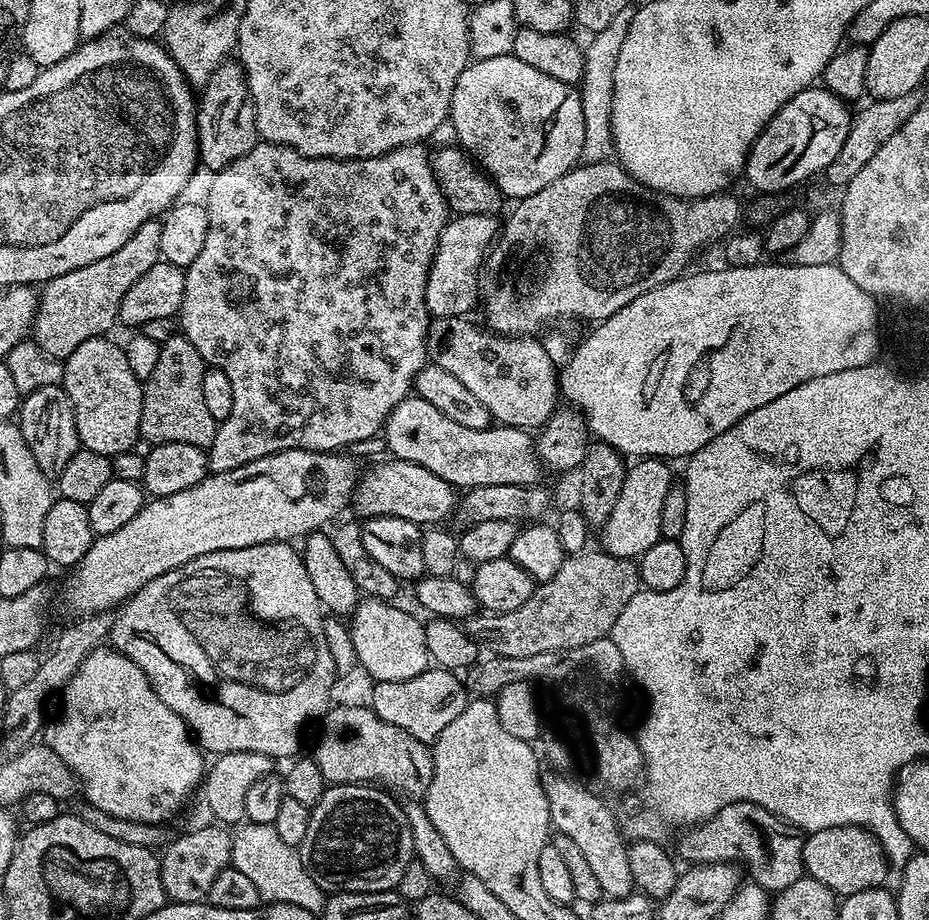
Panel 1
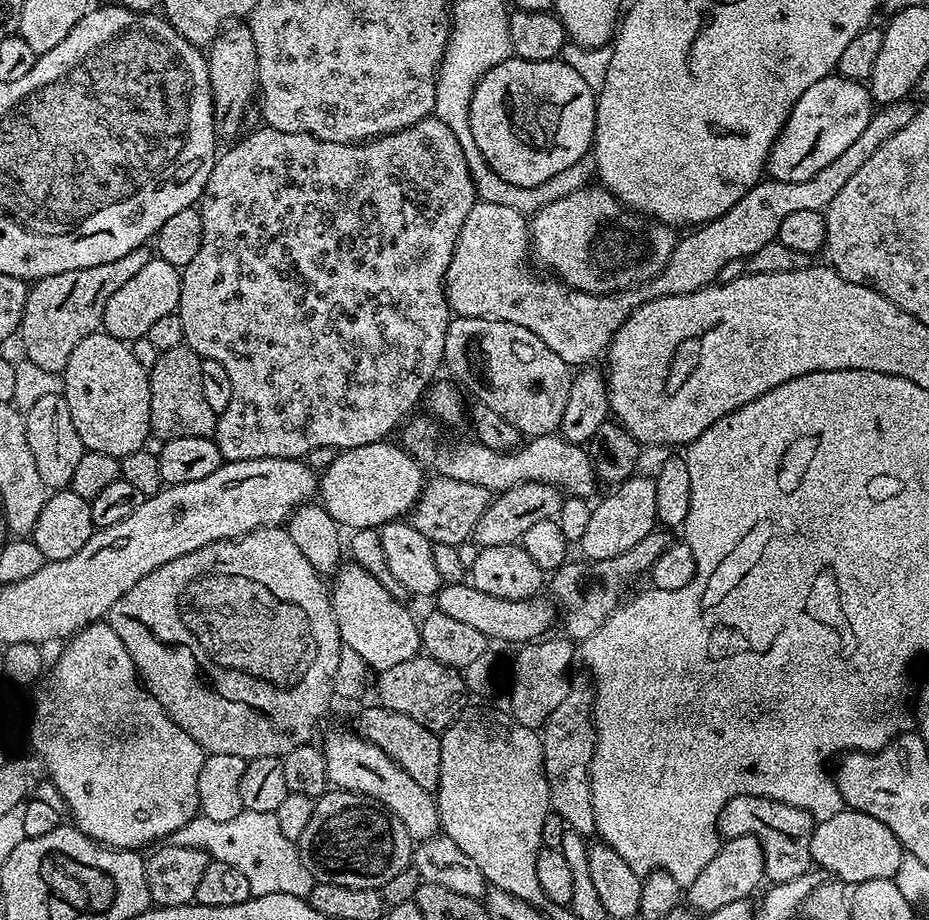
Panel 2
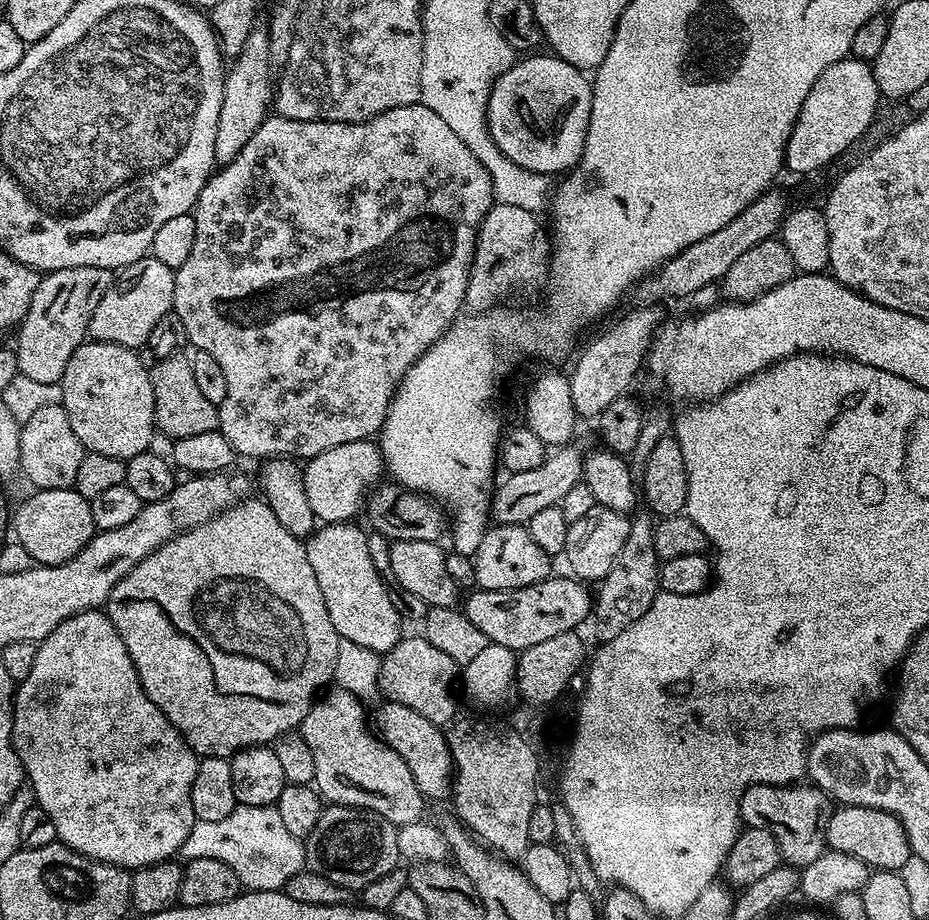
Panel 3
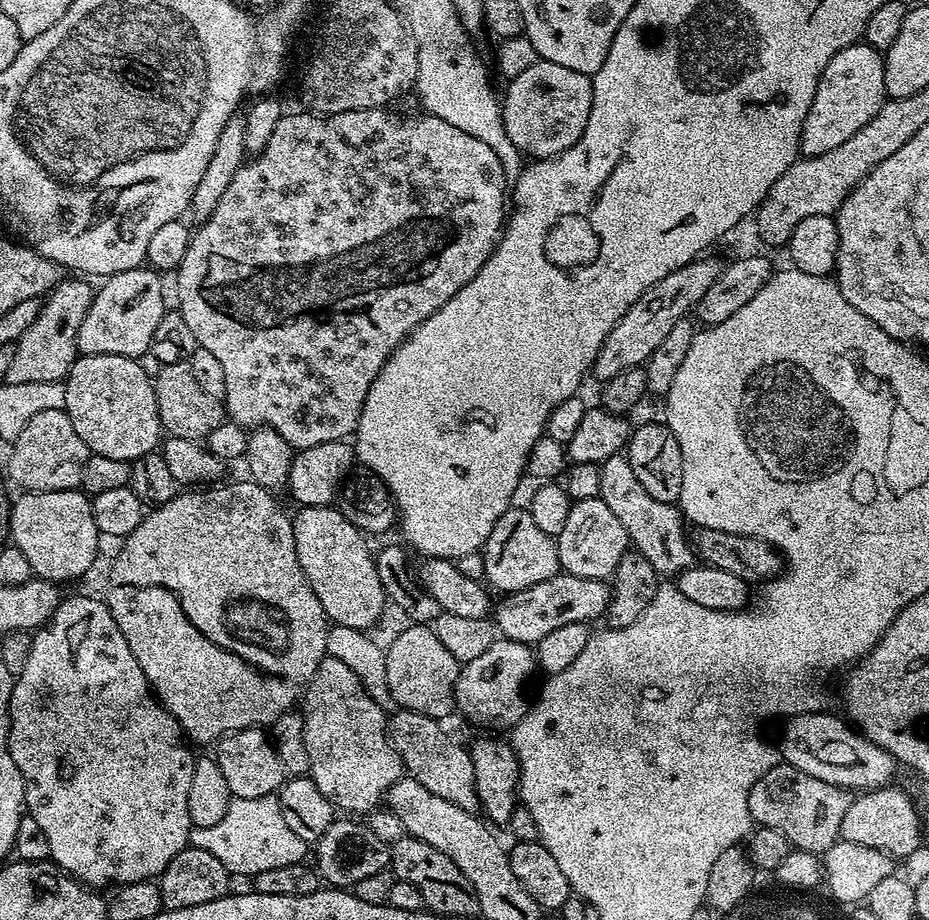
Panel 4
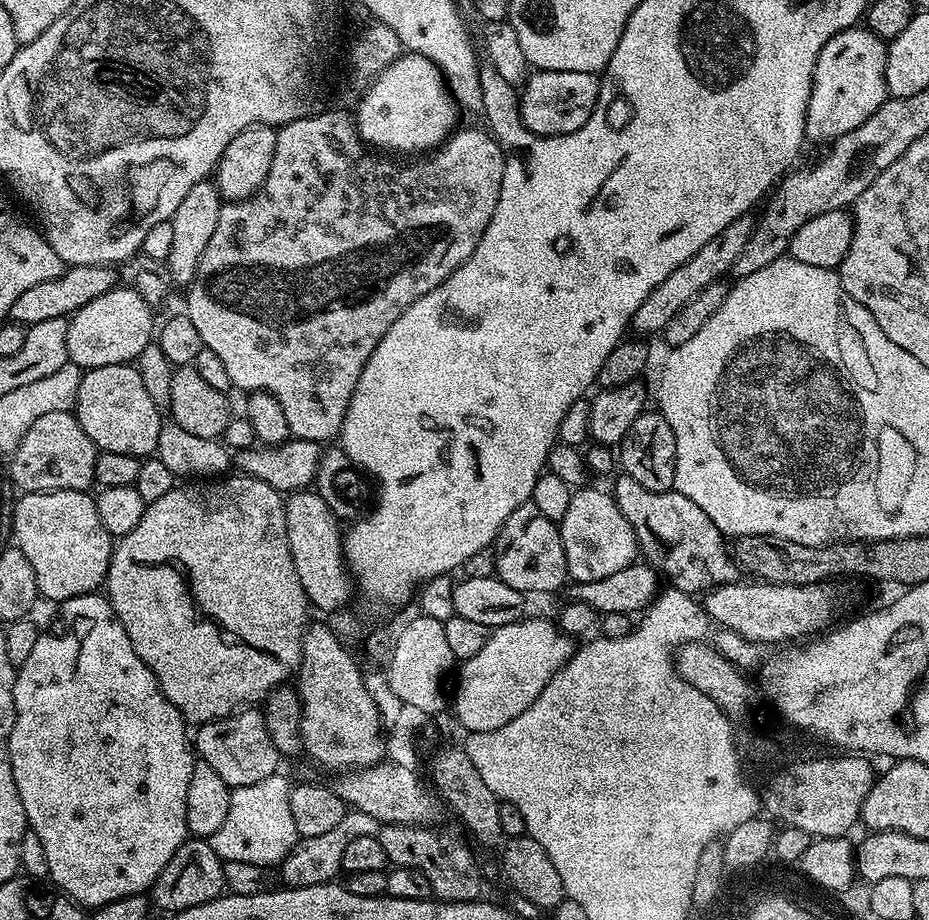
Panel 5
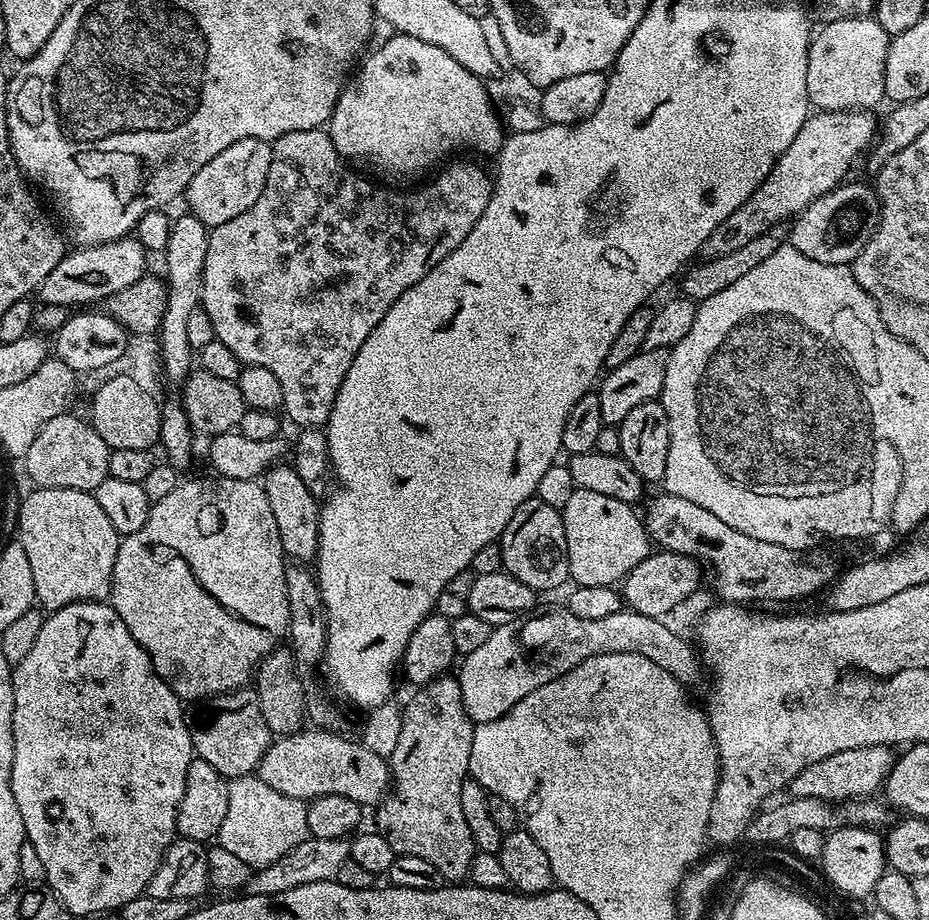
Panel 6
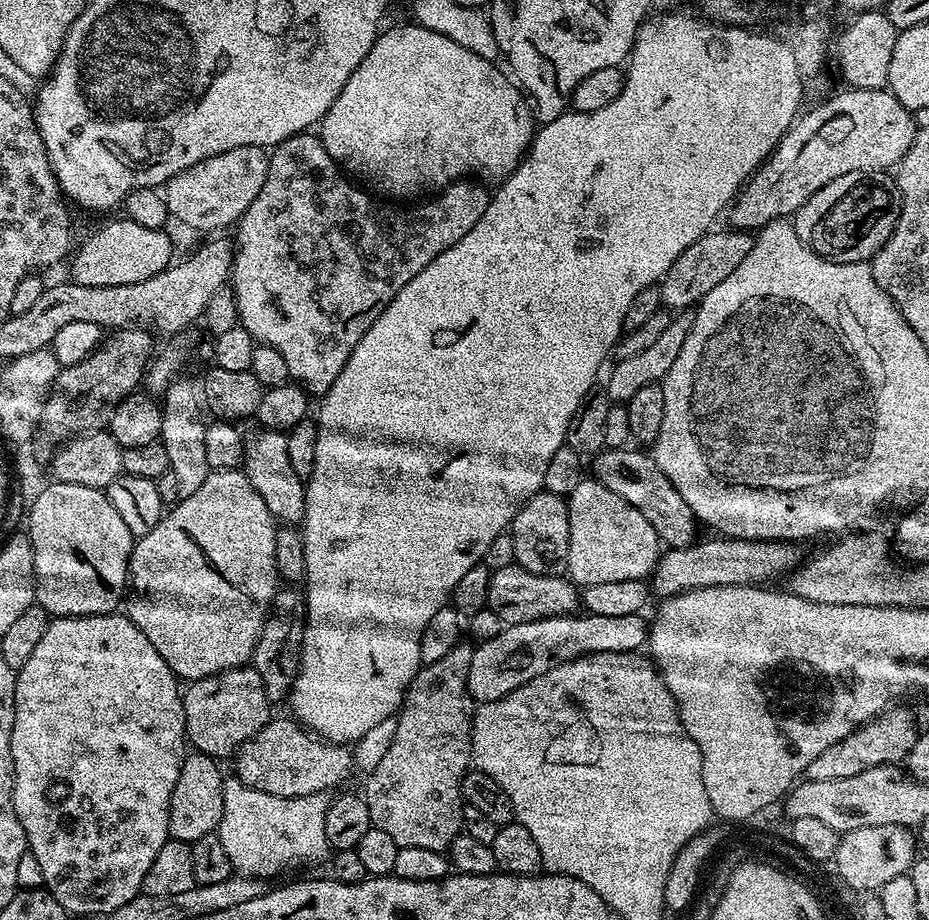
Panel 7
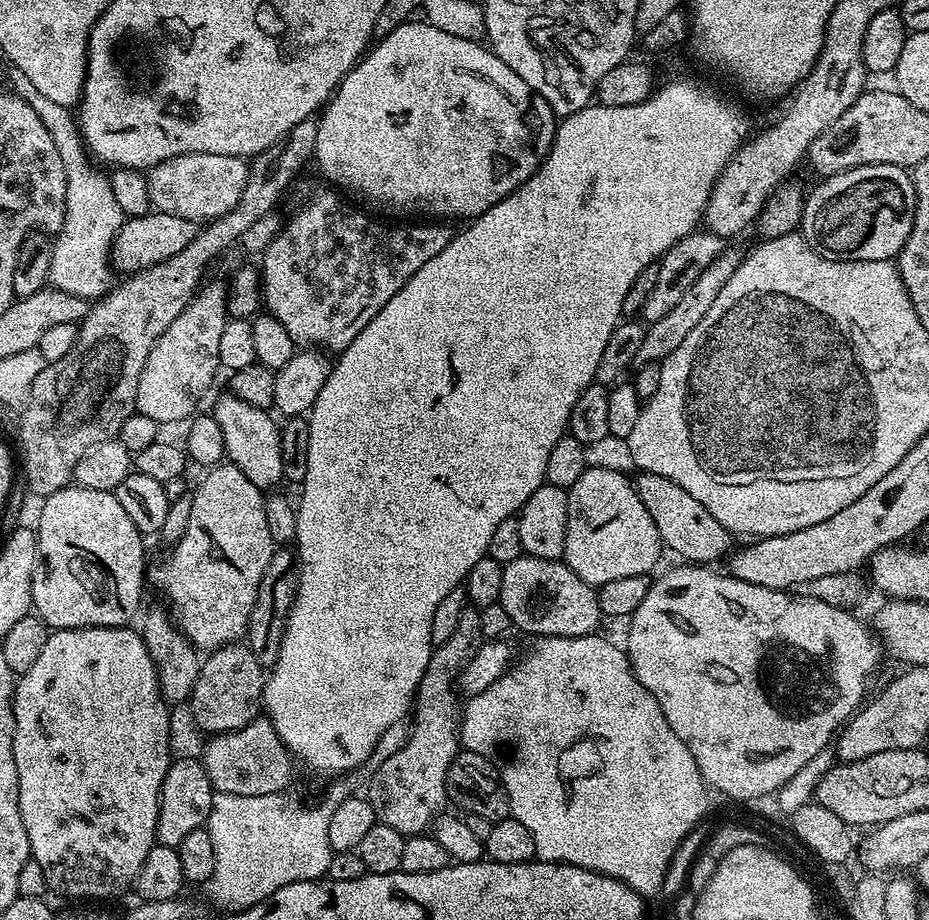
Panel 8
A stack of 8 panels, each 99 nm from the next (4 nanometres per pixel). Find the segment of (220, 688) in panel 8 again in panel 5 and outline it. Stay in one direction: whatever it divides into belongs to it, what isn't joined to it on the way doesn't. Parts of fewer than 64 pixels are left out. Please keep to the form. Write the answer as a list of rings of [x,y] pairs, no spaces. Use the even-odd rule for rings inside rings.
[[[244,706],[231,716],[199,725],[195,732],[195,755],[203,763],[214,766],[218,778],[222,778],[222,782],[226,782],[229,789],[254,786],[254,782],[262,782],[262,778],[277,775],[279,768],[276,767],[282,763],[282,757],[274,742],[270,742],[263,711],[252,706]]]

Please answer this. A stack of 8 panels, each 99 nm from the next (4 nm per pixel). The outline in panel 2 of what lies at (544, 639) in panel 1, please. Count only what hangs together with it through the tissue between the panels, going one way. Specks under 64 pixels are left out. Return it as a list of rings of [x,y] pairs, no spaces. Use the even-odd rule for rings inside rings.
[[[654,530],[630,546],[626,554],[618,554],[614,558],[606,560],[594,560],[591,562],[579,562],[572,564],[566,562],[550,576],[550,588],[552,584],[551,599],[558,605],[559,615],[564,620],[563,635],[573,642],[583,642],[590,638],[602,625],[607,622],[609,616],[615,613],[622,603],[624,591],[629,584],[635,582],[640,575],[647,573],[662,554],[674,543],[673,533],[668,530]]]

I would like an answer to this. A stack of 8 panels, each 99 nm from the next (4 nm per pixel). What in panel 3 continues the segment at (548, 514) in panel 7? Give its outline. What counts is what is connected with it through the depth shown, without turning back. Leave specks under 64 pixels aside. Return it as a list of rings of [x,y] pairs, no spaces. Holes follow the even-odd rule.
[[[496,524],[485,532],[482,542],[478,542],[478,550],[474,557],[474,574],[476,575],[476,588],[480,590],[518,590],[522,586],[534,586],[538,582],[553,575],[553,561],[542,550],[542,546],[534,543],[530,538],[527,527],[523,524]]]

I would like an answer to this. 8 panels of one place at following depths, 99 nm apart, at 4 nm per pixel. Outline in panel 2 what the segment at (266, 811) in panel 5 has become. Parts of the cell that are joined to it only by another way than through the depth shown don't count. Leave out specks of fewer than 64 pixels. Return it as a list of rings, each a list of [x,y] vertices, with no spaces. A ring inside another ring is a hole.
[[[241,811],[230,822],[210,822],[210,818],[197,814],[182,830],[170,838],[174,846],[190,846],[207,852],[212,860],[234,866],[250,882],[253,896],[266,894],[294,894],[307,897],[314,883],[306,866],[300,860],[300,849],[278,827],[276,813]]]

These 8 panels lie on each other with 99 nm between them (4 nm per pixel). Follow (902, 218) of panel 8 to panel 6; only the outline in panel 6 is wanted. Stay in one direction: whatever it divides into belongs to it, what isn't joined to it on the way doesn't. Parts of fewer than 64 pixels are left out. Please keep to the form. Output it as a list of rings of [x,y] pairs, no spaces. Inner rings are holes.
[[[845,182],[839,188],[830,190],[825,196],[808,205],[806,210],[802,210],[799,216],[791,221],[790,243],[794,246],[794,250],[802,250],[806,258],[814,258],[814,262],[851,265],[874,234],[878,221],[880,221],[880,199],[876,196],[875,187],[868,185],[867,188],[864,184]]]

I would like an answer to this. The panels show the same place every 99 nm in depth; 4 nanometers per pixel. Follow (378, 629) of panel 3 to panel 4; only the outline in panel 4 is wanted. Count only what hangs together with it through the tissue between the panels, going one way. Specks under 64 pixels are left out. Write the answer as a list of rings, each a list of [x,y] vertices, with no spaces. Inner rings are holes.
[[[323,504],[301,507],[299,511],[292,516],[298,566],[302,566],[306,582],[310,582],[310,590],[318,594],[322,610],[332,624],[371,629],[371,624],[384,612],[386,593],[379,581],[374,552],[368,549],[365,533],[354,527],[339,507]]]

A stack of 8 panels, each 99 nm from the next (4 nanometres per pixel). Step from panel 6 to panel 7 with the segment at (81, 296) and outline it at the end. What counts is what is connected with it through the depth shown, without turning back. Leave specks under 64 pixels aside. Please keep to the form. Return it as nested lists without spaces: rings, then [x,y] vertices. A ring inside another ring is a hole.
[[[127,218],[112,220],[104,224],[80,250],[71,257],[72,274],[70,280],[82,286],[127,286],[144,282],[154,277],[173,263],[172,240],[167,231],[138,226],[138,222]]]

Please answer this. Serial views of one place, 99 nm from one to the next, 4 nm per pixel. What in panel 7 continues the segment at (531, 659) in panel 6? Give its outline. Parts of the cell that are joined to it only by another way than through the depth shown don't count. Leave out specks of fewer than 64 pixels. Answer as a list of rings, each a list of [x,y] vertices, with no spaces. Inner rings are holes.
[[[584,612],[507,625],[494,638],[481,641],[473,649],[470,674],[467,675],[468,689],[477,703],[488,703],[501,700],[538,674],[544,674],[546,670],[567,664],[578,657],[590,653],[633,653],[647,641],[648,624],[644,619],[642,614],[603,617]]]

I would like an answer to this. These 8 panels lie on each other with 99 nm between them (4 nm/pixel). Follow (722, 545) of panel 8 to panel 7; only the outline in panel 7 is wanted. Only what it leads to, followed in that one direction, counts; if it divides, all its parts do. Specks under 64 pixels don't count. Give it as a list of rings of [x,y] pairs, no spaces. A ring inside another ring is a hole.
[[[632,446],[610,448],[596,453],[591,464],[590,472],[594,479],[606,486],[606,490],[614,490],[618,498],[626,498],[626,502],[630,502],[630,506],[634,506],[634,510],[638,510],[638,514],[642,514],[642,518],[646,518],[646,522],[654,526],[668,548],[684,548],[697,539],[698,521],[694,510],[690,510],[686,502],[682,502],[682,494],[674,490],[670,478],[666,478],[666,474],[658,470],[647,451],[637,450]]]

